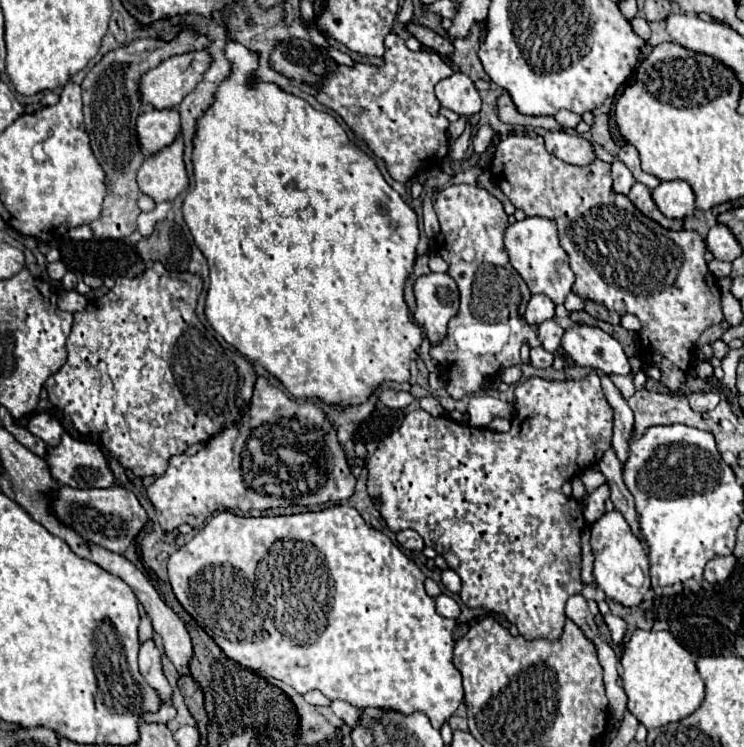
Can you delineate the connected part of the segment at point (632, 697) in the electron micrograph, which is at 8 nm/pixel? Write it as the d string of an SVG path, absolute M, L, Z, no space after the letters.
M637 629L623 649L623 689L629 697L629 711L647 727L663 727L691 715L705 699L705 683L697 673L693 655L683 649L669 631Z

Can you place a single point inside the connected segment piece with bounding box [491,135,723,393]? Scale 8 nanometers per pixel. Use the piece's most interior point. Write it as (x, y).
(621, 258)

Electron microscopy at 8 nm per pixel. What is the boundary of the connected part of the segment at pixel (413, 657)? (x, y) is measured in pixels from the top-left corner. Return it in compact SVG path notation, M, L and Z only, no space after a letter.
M333 505L321 511L305 511L297 515L275 517L239 517L231 511L221 511L213 515L189 543L185 543L167 559L167 571L173 593L183 605L183 609L199 623L199 627L207 631L207 635L211 635L211 639L223 649L223 653L231 661L247 669L253 669L255 673L265 673L269 677L281 679L283 683L297 689L301 695L305 695L311 689L317 689L329 699L343 699L359 709L391 707L395 711L403 711L405 715L411 715L411 711L423 711L431 719L431 725L435 729L439 729L443 721L447 721L463 701L461 673L453 665L455 619L447 619L437 613L435 599L425 593L423 571L385 533L367 527L359 511L351 505Z

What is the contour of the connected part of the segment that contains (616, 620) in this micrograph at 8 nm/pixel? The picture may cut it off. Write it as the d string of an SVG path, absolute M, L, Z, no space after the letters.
M605 615L605 623L609 627L612 643L619 645L623 639L623 633L625 633L625 621L615 615Z

